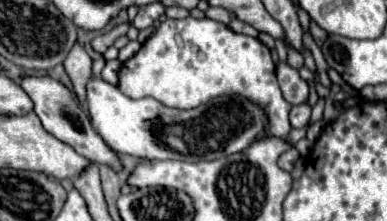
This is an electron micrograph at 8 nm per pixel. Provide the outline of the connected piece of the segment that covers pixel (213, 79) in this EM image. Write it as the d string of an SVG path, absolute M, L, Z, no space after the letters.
M208 17L164 19L160 27L156 29L156 33L142 45L142 49L134 57L130 57L126 63L122 63L118 87L124 95L132 99L154 97L166 107L174 107L174 109L196 109L200 103L208 103L210 99L220 97L220 95L242 95L248 101L256 103L268 117L268 135L286 137L290 133L288 111L292 105L282 97L282 91L278 87L270 49L260 39L234 33L224 23L212 21Z

